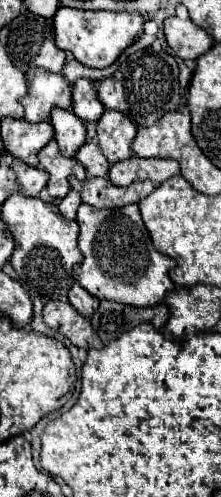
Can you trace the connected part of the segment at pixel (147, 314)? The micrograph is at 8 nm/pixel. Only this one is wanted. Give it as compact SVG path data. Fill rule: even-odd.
M101 301L99 309L91 317L91 323L97 335L105 343L109 343L143 321L149 321L149 323L153 321L157 329L163 329L167 319L169 319L169 311L165 303L153 305L153 307L131 307L117 301Z

